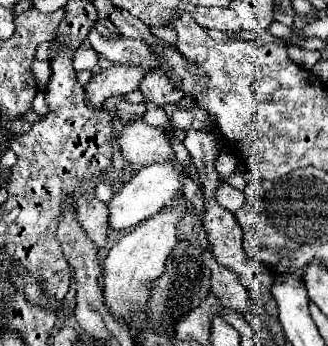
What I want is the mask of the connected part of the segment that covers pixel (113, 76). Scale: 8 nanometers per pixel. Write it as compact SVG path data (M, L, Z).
M113 65L89 81L85 87L87 105L101 107L103 101L111 95L127 95L139 89L141 79L145 77L145 69L137 69L137 65Z

